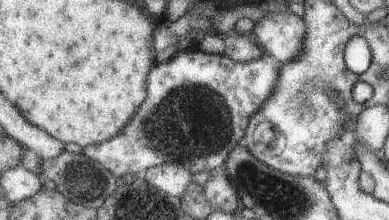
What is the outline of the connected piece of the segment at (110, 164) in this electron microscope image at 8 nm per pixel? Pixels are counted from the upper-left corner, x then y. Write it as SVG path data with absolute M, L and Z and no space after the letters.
M196 47L177 52L169 62L156 62L151 68L147 76L147 97L125 129L111 141L83 148L83 154L99 162L116 178L125 179L140 176L145 170L164 163L179 162L193 174L223 168L229 152L245 136L253 114L276 92L281 68L282 65L266 51L260 58L245 63L234 62L226 55L202 52Z

